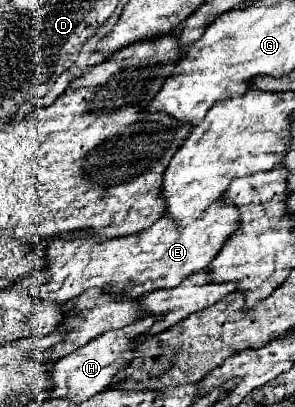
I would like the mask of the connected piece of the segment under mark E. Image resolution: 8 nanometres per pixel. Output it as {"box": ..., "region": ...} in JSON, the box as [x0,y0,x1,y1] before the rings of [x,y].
{"box":[29,201,241,301],"region":[[[217,201],[209,207],[209,211],[205,211],[201,215],[201,219],[189,223],[189,225],[181,225],[177,227],[173,223],[173,219],[163,217],[157,223],[153,223],[149,229],[143,229],[139,233],[133,235],[125,235],[125,237],[83,237],[83,239],[71,239],[71,241],[63,241],[63,239],[55,239],[49,243],[47,249],[47,273],[51,277],[49,283],[39,285],[39,287],[31,287],[29,293],[33,297],[37,297],[39,301],[69,301],[77,295],[81,295],[83,291],[91,289],[91,287],[105,287],[109,285],[111,289],[125,289],[125,293],[129,293],[129,297],[139,297],[141,289],[145,289],[147,293],[151,293],[157,287],[173,287],[177,283],[181,283],[189,273],[207,267],[215,255],[221,251],[221,247],[225,245],[225,241],[235,233],[235,229],[241,225],[239,219],[239,209],[233,201]]]}

